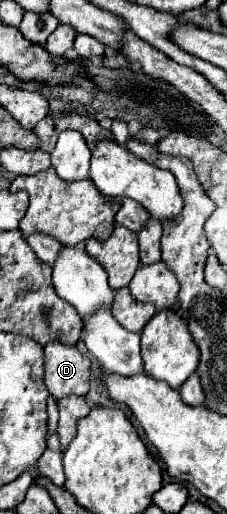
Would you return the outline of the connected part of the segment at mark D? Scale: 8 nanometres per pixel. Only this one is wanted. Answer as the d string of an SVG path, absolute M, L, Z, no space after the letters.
M51 341L45 351L45 385L57 399L69 395L87 395L89 391L89 359L77 347Z

